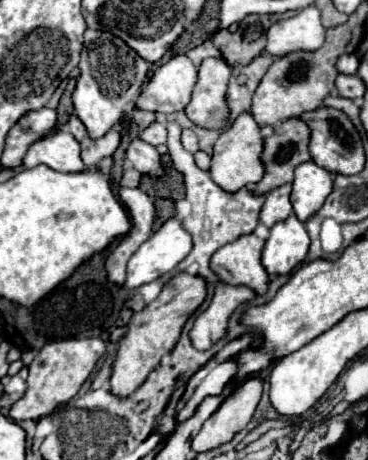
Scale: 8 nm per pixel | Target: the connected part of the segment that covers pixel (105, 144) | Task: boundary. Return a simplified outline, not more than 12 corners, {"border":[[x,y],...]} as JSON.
{"border":[[109,130],[99,140],[81,140],[81,158],[87,166],[113,165],[121,132]]}

